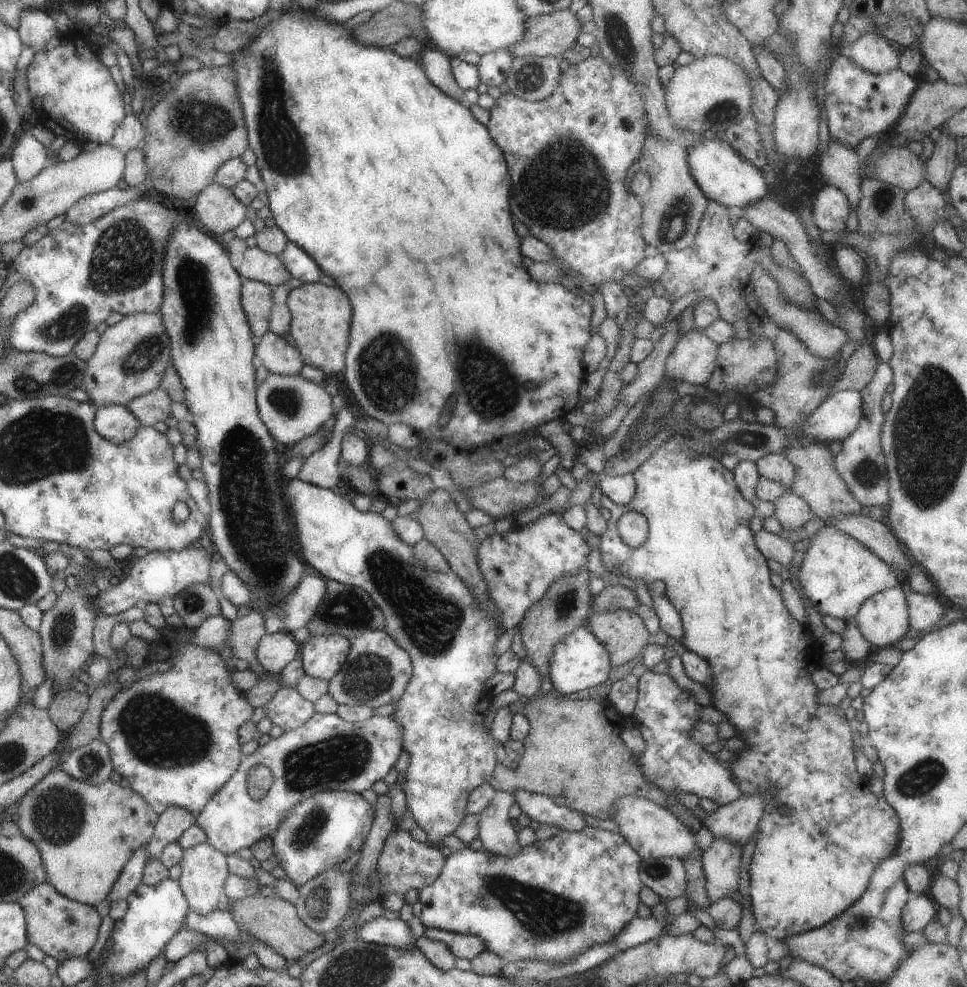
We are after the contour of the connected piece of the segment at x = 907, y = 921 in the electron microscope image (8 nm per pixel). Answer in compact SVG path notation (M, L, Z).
M925 894L908 895L901 909L900 923L904 932L919 932L933 920L935 914L934 902Z

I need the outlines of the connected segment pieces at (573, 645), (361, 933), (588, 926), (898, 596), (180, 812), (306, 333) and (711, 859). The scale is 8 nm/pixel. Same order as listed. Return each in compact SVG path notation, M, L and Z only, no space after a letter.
M581 624L563 636L561 642L556 642L548 660L548 678L557 694L568 695L605 681L610 668L607 651Z
M383 916L364 922L355 931L355 937L367 945L373 943L398 949L413 949L415 940L409 933L405 921L386 919Z
M583 827L578 831L560 831L555 836L542 841L534 841L530 846L521 847L514 855L491 854L488 850L473 850L471 847L463 847L458 851L452 851L445 858L443 868L437 875L437 878L427 886L420 888L418 900L415 905L415 912L420 918L425 929L441 929L451 931L452 933L462 935L473 935L480 938L485 948L490 953L504 958L507 962L524 961L541 961L542 963L562 963L571 961L584 950L593 945L605 945L611 942L613 938L626 928L630 920L636 916L636 910L639 906L639 893L642 882L639 880L640 856L629 846L625 839L617 832L604 831L594 827Z
M898 584L869 596L861 603L853 620L861 636L873 650L893 646L908 631L905 586Z
M168 806L156 818L150 839L146 842L148 859L158 858L159 851L194 824L196 814L180 806Z
M317 281L301 283L287 293L285 304L290 314L288 333L299 351L302 364L319 368L323 375L342 372L352 317L351 305L345 293L337 286Z
M715 838L698 859L702 864L704 891L709 903L729 897L739 884L741 848L724 838Z

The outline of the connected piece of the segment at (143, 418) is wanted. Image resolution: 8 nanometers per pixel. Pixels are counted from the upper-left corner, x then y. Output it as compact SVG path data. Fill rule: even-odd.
M158 386L148 393L131 398L124 406L141 425L151 427L155 422L164 422L169 416L171 401L169 395Z

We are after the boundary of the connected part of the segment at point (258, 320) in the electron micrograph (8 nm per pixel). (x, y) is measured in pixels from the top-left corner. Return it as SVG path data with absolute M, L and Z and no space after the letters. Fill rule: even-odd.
M242 280L240 286L240 305L252 334L257 340L268 331L268 320L272 308L272 290L268 284Z

